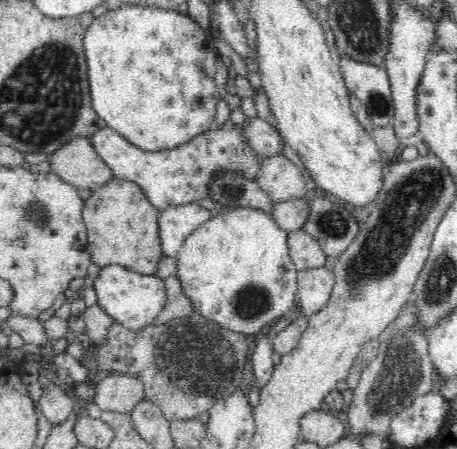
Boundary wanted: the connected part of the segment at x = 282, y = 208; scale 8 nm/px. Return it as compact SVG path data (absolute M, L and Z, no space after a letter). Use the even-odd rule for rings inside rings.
M312 197L289 199L278 201L272 213L274 219L288 233L302 228L305 222L310 220L312 214Z

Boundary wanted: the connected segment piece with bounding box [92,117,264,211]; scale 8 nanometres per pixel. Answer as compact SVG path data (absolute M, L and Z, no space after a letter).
M230 117L222 126L212 125L176 148L156 152L138 148L108 126L96 131L92 137L114 177L138 184L148 201L159 211L182 204L200 204L202 200L212 198L212 188L222 177L240 177L241 180L258 183L264 159L250 146L245 135L245 123L234 124Z

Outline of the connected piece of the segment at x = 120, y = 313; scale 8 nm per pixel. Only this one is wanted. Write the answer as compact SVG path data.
M119 264L101 267L98 276L90 283L97 294L97 303L115 323L135 331L155 323L167 301L165 282L157 274L143 275Z

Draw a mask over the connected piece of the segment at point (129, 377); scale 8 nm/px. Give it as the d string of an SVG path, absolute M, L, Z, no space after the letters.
M110 374L97 382L96 394L93 403L103 411L106 409L131 413L133 408L142 400L145 400L145 386L138 377L132 374Z

